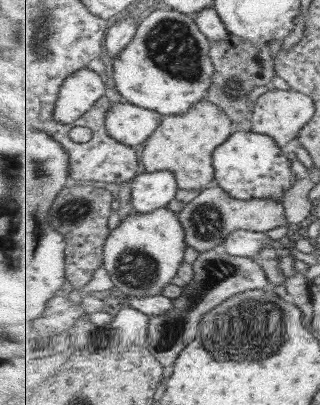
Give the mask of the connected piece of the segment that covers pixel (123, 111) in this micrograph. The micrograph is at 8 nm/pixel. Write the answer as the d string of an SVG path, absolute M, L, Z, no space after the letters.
M124 101L110 107L106 115L108 135L131 147L144 145L155 133L164 115Z

